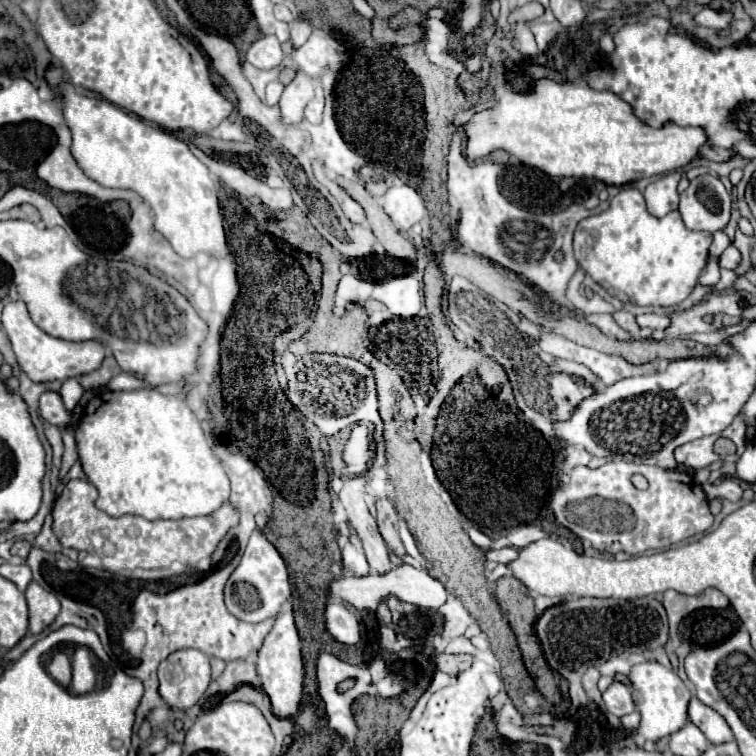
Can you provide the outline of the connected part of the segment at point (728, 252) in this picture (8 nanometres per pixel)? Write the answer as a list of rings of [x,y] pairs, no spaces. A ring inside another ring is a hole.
[[[729,245],[723,251],[721,259],[719,259],[719,267],[723,267],[723,269],[737,269],[739,263],[741,263],[741,251],[735,245]]]

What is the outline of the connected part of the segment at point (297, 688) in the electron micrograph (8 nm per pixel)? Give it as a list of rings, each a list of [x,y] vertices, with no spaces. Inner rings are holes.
[[[283,613],[277,617],[273,629],[265,637],[265,641],[257,653],[257,675],[261,679],[259,689],[269,695],[273,713],[281,719],[287,719],[287,717],[293,717],[299,713],[305,676],[301,649],[302,641],[295,621],[293,621],[293,613]]]

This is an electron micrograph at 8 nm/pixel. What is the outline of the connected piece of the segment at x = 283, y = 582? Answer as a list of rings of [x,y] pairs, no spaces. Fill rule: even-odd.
[[[255,531],[249,539],[249,545],[243,553],[239,567],[233,571],[225,585],[225,605],[241,621],[259,623],[269,617],[275,617],[281,605],[291,597],[291,581],[285,567],[285,561],[277,549],[267,541],[261,531]]]

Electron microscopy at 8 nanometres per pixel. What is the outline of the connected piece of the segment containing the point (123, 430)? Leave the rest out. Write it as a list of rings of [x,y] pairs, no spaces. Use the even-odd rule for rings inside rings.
[[[155,389],[101,391],[87,403],[75,427],[75,441],[81,469],[99,491],[95,505],[111,517],[139,515],[149,521],[197,517],[213,513],[229,499],[229,479],[223,465],[213,457],[201,423],[181,397],[163,395]]]

